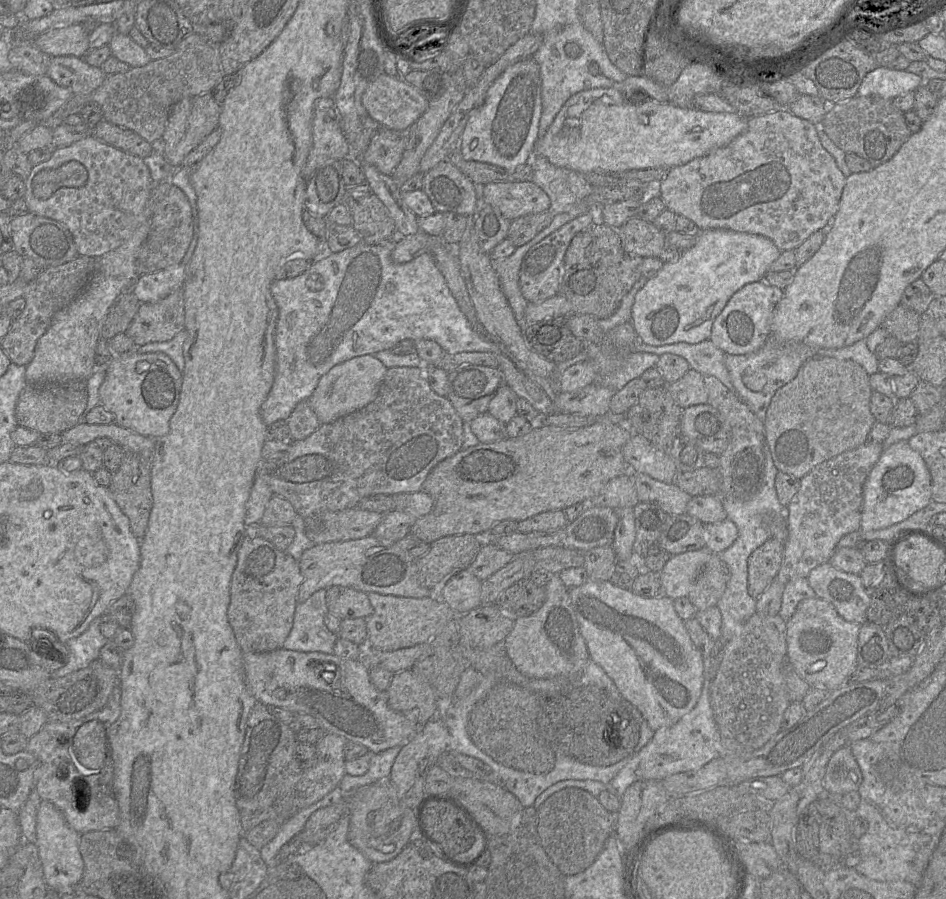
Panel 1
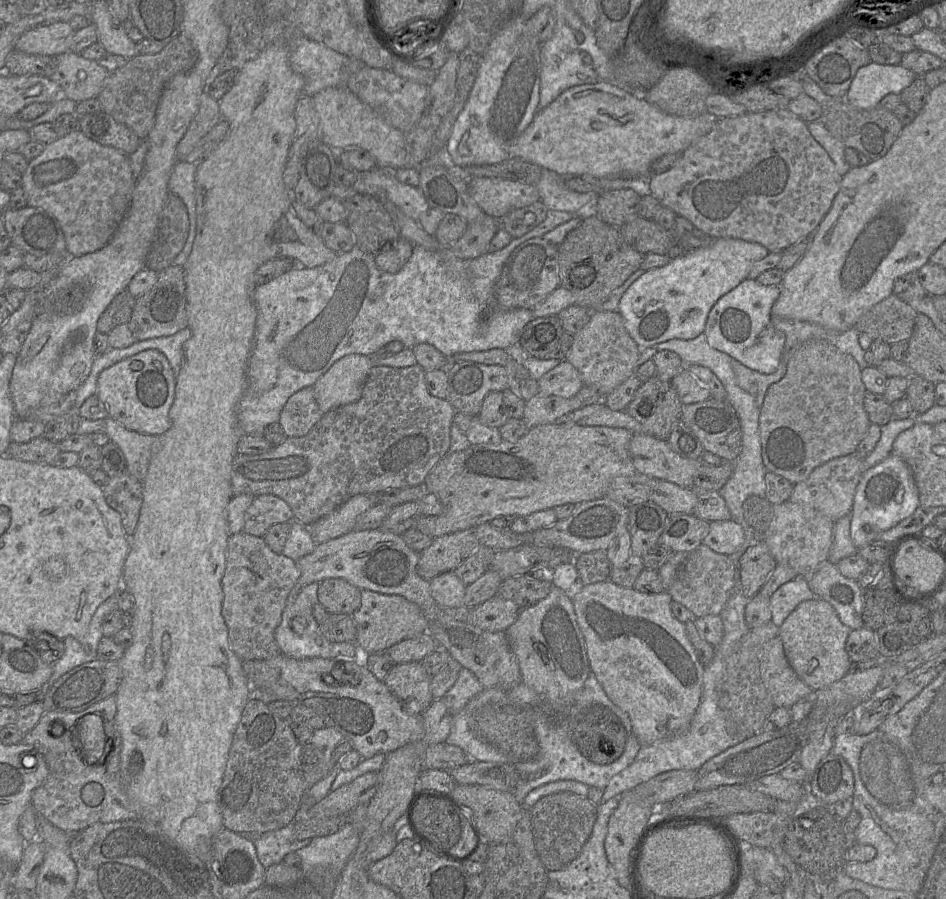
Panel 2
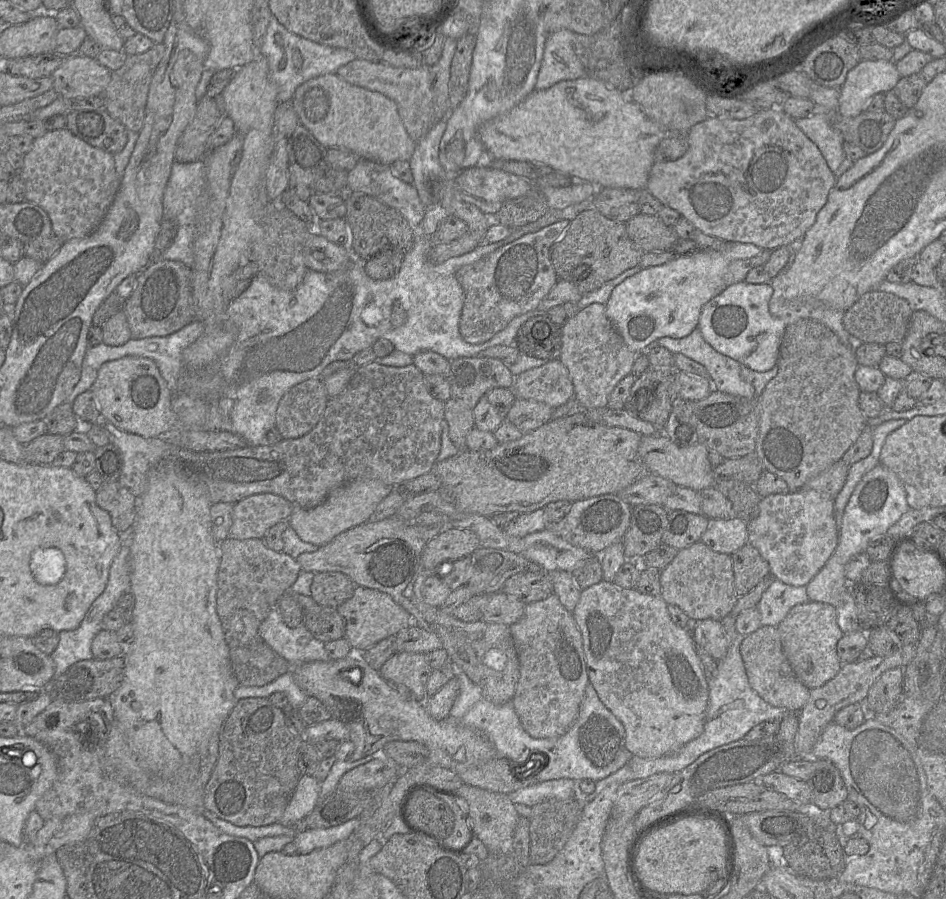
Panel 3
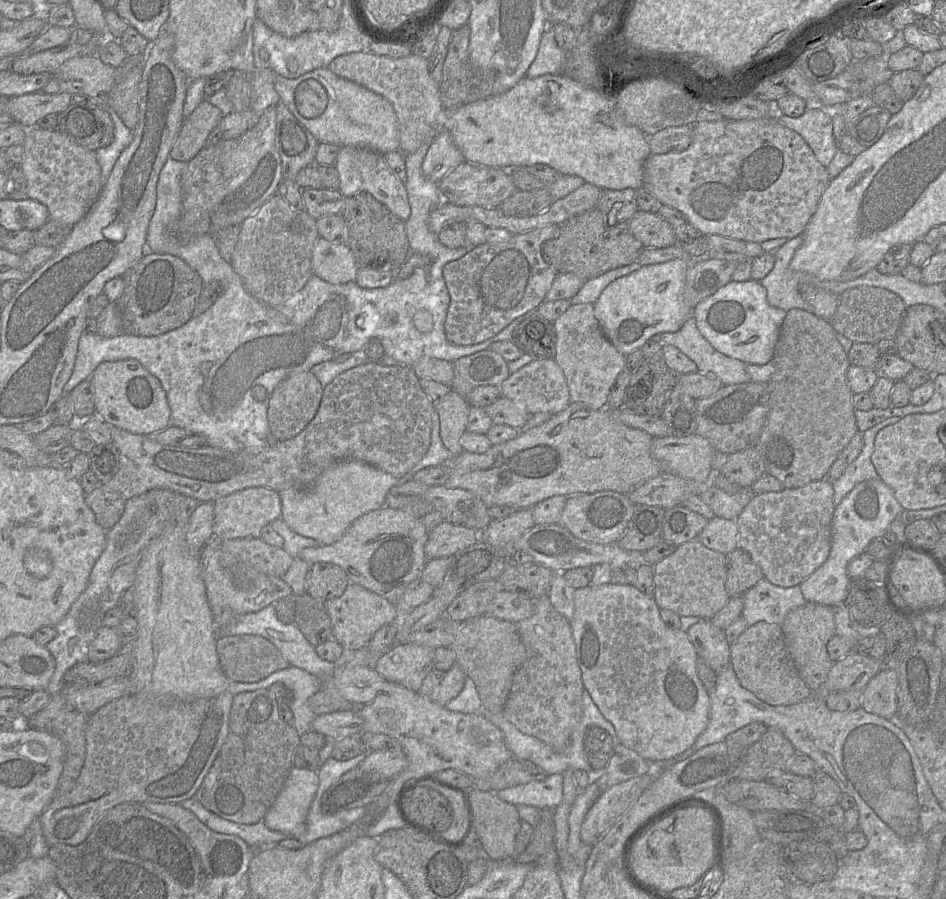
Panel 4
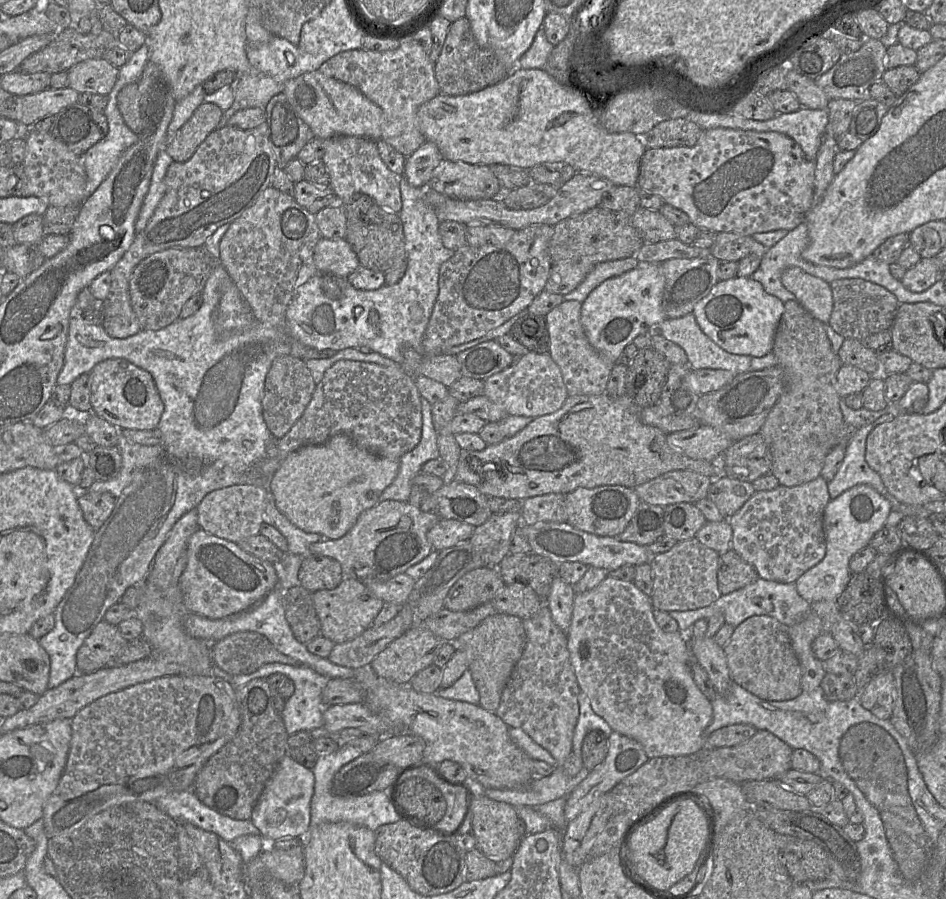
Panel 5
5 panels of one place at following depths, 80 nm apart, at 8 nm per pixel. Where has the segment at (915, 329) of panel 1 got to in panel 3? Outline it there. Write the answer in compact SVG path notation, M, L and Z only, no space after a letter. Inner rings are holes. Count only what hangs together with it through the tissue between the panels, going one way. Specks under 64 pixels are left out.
M873 290L862 295L848 310L844 311L842 323L849 335L863 343L885 345L904 339L913 310L909 304L894 294Z

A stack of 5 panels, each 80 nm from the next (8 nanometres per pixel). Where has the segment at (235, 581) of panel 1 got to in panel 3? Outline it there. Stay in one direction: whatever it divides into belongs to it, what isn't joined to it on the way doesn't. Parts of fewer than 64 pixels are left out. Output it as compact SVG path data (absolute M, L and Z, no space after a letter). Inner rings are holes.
M227 537L218 543L221 548L221 560L217 579L216 610L225 639L230 648L260 641L258 630L261 623L270 611L277 607L278 601L290 590L302 571L301 567L295 558L283 551L276 552L268 548L263 539L239 540Z

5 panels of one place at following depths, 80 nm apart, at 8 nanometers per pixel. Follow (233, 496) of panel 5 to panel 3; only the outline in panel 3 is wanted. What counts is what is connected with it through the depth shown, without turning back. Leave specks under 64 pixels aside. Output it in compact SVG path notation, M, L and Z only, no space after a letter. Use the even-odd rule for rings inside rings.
M261 493L248 496L234 504L228 537L263 539L267 531L281 521L287 521L293 504L282 496Z

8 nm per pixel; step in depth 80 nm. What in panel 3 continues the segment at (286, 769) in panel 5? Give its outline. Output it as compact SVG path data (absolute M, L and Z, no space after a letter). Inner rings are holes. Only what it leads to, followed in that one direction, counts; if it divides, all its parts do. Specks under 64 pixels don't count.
M302 774L278 823L296 826L310 814L317 804L320 787L321 783L314 776Z

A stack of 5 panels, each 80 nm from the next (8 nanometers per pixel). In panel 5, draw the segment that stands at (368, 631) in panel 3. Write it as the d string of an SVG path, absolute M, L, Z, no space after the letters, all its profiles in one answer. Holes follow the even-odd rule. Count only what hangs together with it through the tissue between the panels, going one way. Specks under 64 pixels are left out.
M346 576L334 589L312 592L312 601L320 621L321 636L334 643L347 642L362 634L372 625L385 603L373 595L364 583Z

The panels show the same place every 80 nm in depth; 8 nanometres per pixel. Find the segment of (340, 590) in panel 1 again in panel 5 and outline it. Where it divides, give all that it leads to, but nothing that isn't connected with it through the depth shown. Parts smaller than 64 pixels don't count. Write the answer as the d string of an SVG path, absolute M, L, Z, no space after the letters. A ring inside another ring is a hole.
M308 554L302 559L298 577L301 586L312 593L336 588L343 579L343 572L337 560Z

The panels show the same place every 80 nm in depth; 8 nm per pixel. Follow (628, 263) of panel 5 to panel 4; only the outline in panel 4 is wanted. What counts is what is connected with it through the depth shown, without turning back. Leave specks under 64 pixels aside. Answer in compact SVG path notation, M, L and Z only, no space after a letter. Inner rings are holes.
M635 261L631 264L609 270L598 277L586 280L580 288L579 292L571 299L569 299L569 301L571 302L571 304L594 304L598 300L602 291L611 282L613 282L617 278L626 276L640 268L641 264Z

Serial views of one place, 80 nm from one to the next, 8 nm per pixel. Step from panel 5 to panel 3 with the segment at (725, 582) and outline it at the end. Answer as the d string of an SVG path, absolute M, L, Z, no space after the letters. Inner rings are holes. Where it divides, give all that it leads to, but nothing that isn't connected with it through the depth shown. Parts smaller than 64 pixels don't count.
M746 544L733 553L731 558L737 597L742 597L750 592L770 574L768 562L750 544Z

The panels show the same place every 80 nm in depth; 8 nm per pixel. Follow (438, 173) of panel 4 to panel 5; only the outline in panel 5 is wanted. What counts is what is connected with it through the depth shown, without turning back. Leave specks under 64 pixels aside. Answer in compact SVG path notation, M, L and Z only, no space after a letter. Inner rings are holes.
M429 141L406 158L403 177L413 187L425 189L434 169L443 160L438 147Z

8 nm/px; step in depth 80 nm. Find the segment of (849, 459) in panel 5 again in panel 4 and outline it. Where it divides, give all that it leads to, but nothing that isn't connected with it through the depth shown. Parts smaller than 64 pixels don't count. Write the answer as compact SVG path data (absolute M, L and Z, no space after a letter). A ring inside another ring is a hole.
M893 416L887 418L862 433L863 447L858 457L848 465L843 474L835 481L831 481L833 487L833 500L835 507L858 484L867 480L879 479L872 462L871 454L874 449L876 434L884 427L897 423L901 418Z

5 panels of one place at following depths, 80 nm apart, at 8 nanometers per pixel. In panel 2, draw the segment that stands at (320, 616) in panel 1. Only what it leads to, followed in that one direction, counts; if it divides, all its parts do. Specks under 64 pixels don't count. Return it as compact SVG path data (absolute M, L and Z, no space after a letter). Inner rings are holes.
M311 583L304 586L295 603L291 602L283 610L281 623L275 630L275 640L279 646L282 654L297 658L330 658L332 642L329 641L321 632L318 622L313 616L313 607L318 602L317 589L319 583ZM300 616L304 616L308 623L305 625L305 619Z

